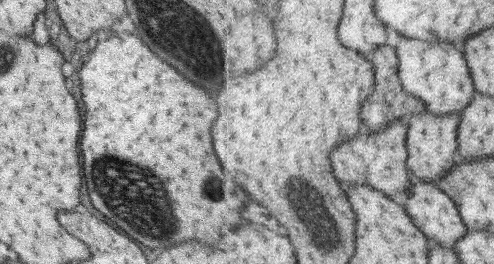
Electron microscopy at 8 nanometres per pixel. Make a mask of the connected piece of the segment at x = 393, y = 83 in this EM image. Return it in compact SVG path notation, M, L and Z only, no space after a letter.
M389 45L381 47L379 52L375 53L373 60L376 65L376 87L374 93L368 98L363 107L363 118L366 128L381 131L385 124L389 124L391 120L396 120L397 118L410 124L414 117L413 114L421 114L428 110L424 100L417 98L414 94L409 94L404 89L404 84L400 77L400 60L397 47Z

